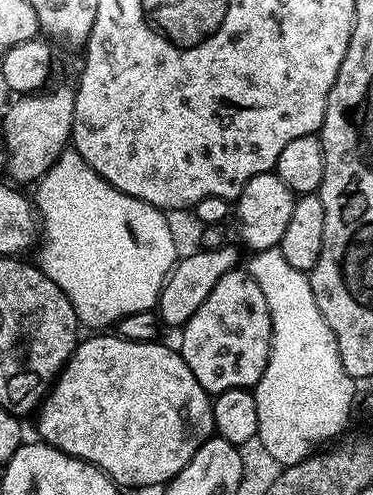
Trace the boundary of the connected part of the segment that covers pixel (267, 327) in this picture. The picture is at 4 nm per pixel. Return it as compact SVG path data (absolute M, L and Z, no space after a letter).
M242 268L217 279L209 299L182 326L181 352L189 371L209 395L230 389L250 390L259 382L271 354L271 316L261 287Z

